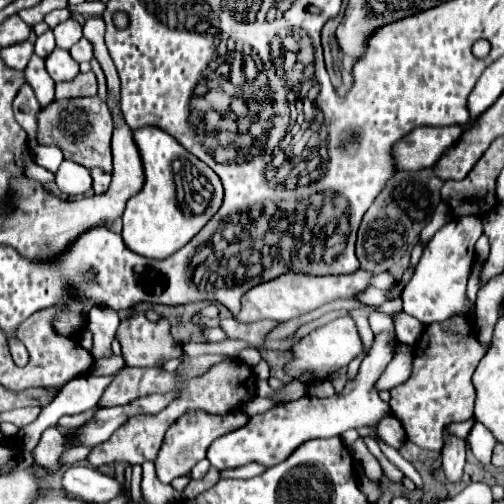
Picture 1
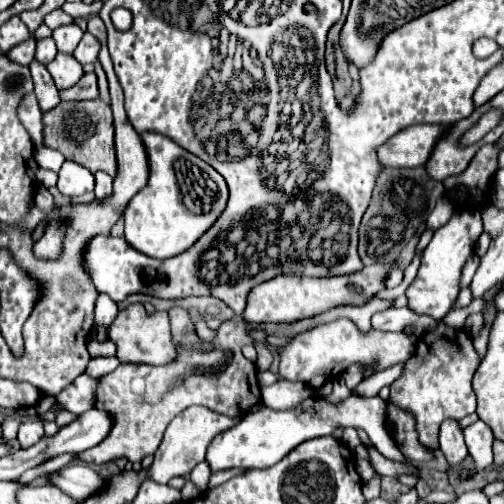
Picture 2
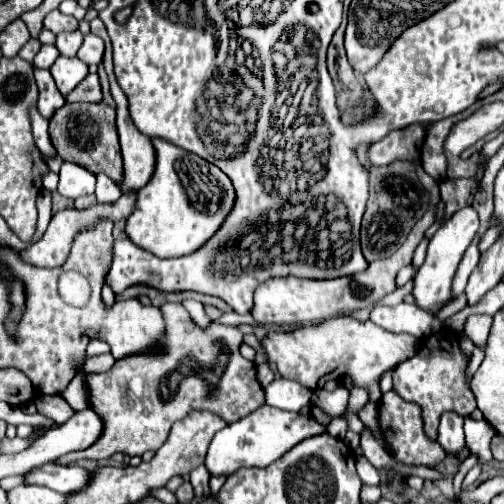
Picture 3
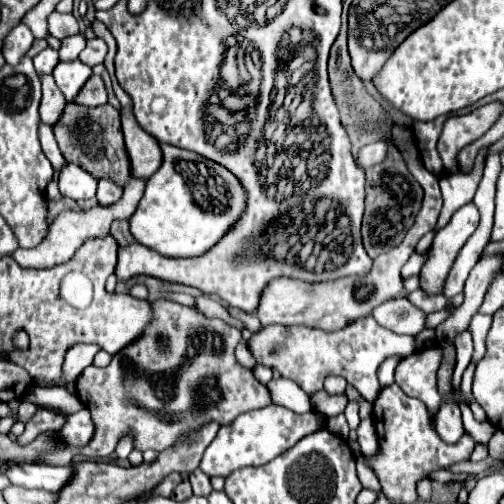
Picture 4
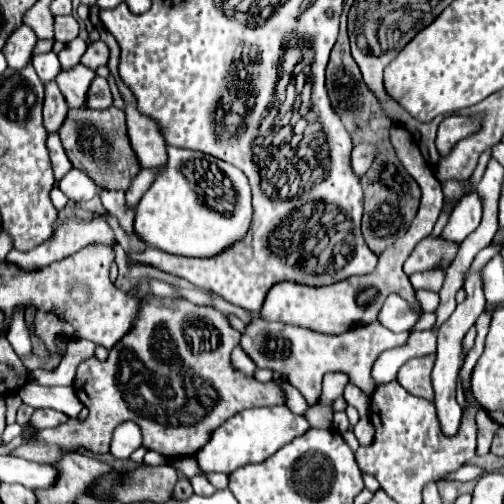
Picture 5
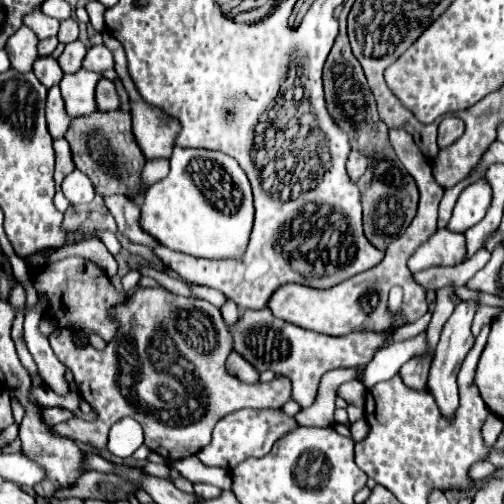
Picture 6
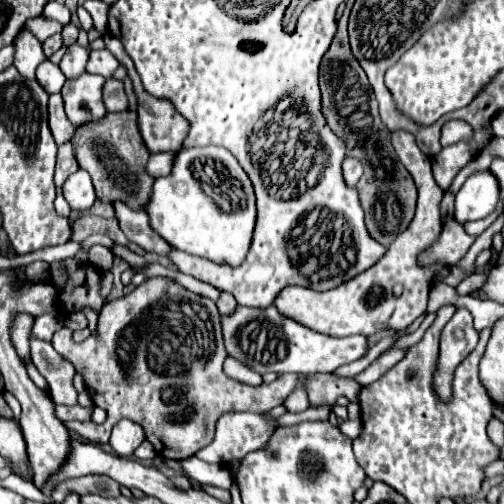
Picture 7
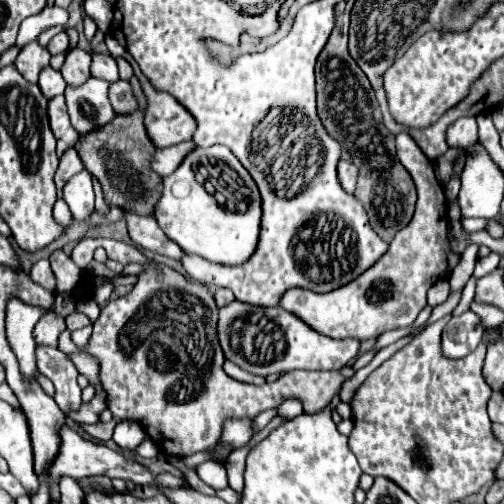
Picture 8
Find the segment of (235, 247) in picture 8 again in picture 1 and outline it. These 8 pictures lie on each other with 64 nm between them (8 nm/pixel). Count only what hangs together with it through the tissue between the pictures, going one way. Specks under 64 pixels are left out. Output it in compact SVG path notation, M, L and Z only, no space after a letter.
M144 126L132 132L144 166L144 186L132 196L122 214L122 238L126 246L144 258L168 258L192 240L222 204L222 182L214 170L192 156L168 132Z

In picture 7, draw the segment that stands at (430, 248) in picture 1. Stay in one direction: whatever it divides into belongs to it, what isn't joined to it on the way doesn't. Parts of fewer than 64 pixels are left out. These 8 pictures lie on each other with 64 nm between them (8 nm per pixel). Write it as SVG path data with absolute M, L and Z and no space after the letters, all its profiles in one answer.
M488 170L474 174L464 182L464 186L456 194L454 218L458 224L482 220L490 212L494 212L496 202L498 202L496 178Z

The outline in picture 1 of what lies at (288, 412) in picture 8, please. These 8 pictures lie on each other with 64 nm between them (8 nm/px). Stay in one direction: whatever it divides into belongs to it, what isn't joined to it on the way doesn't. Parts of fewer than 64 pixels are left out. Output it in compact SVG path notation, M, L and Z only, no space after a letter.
M342 316L342 318L336 318L336 320L328 322L328 324L312 330L308 336L304 336L292 348L292 352L294 352L294 360L286 366L286 372L292 378L298 378L306 370L314 372L318 378L324 378L328 374L336 372L338 368L346 366L350 360L354 360L362 352L362 342L360 342L360 336L358 336L356 322L350 316Z

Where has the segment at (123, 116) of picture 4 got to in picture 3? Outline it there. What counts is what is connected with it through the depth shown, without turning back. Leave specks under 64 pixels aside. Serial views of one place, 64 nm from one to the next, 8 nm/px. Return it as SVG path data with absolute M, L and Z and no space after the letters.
M94 18L90 22L90 32L100 36L106 44L106 50L104 50L104 68L106 68L106 74L110 78L110 92L112 92L112 98L116 102L116 126L118 126L118 138L120 138L120 150L122 150L122 160L124 160L124 180L118 182L118 188L122 190L122 194L130 194L130 192L138 192L140 188L144 188L144 184L150 180L152 176L152 170L154 170L154 146L150 144L150 138L140 134L138 128L132 124L130 120L130 114L128 114L128 100L126 100L126 94L122 92L122 88L118 86L116 78L114 78L114 72L112 72L112 44L110 44L110 38L108 38L108 32L104 28L104 22L100 18Z

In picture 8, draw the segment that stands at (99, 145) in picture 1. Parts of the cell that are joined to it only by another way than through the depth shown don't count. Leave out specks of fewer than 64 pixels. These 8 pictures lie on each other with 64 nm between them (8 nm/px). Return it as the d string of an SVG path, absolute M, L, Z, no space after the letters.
M140 110L132 114L116 114L116 120L112 120L112 124L96 128L96 132L90 132L88 136L80 136L76 142L76 152L80 154L84 168L100 182L106 204L112 200L114 206L126 212L152 216L154 206L160 198L162 178L150 168L156 148L150 142L142 120L144 116Z

